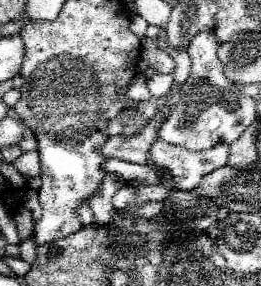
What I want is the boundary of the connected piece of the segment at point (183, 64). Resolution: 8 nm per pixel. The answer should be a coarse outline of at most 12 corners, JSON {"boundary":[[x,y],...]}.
{"boundary":[[163,36],[159,47],[167,52],[176,64],[173,92],[187,81],[191,59],[186,51],[169,48]]}

